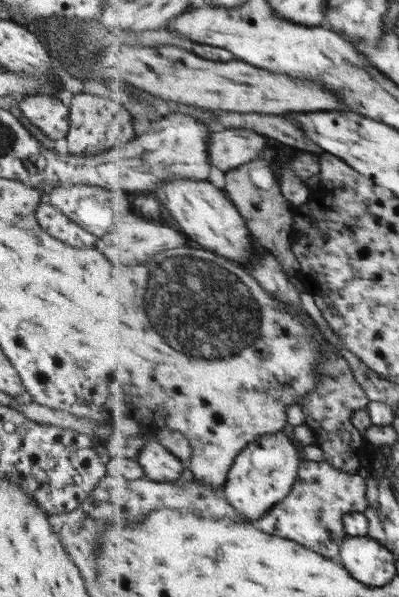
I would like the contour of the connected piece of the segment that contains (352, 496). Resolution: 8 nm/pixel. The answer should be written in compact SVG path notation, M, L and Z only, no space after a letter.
M304 459L300 465L300 475L297 478L296 485L293 486L292 493L273 506L273 509L264 518L255 521L255 527L261 527L261 531L271 533L271 535L281 535L285 539L293 539L297 543L305 543L305 547L329 555L331 559L339 559L340 547L349 537L345 529L344 515L351 512L364 513L369 507L368 484L364 477L357 474L341 471L340 468L333 467L333 464L326 460L315 462Z

